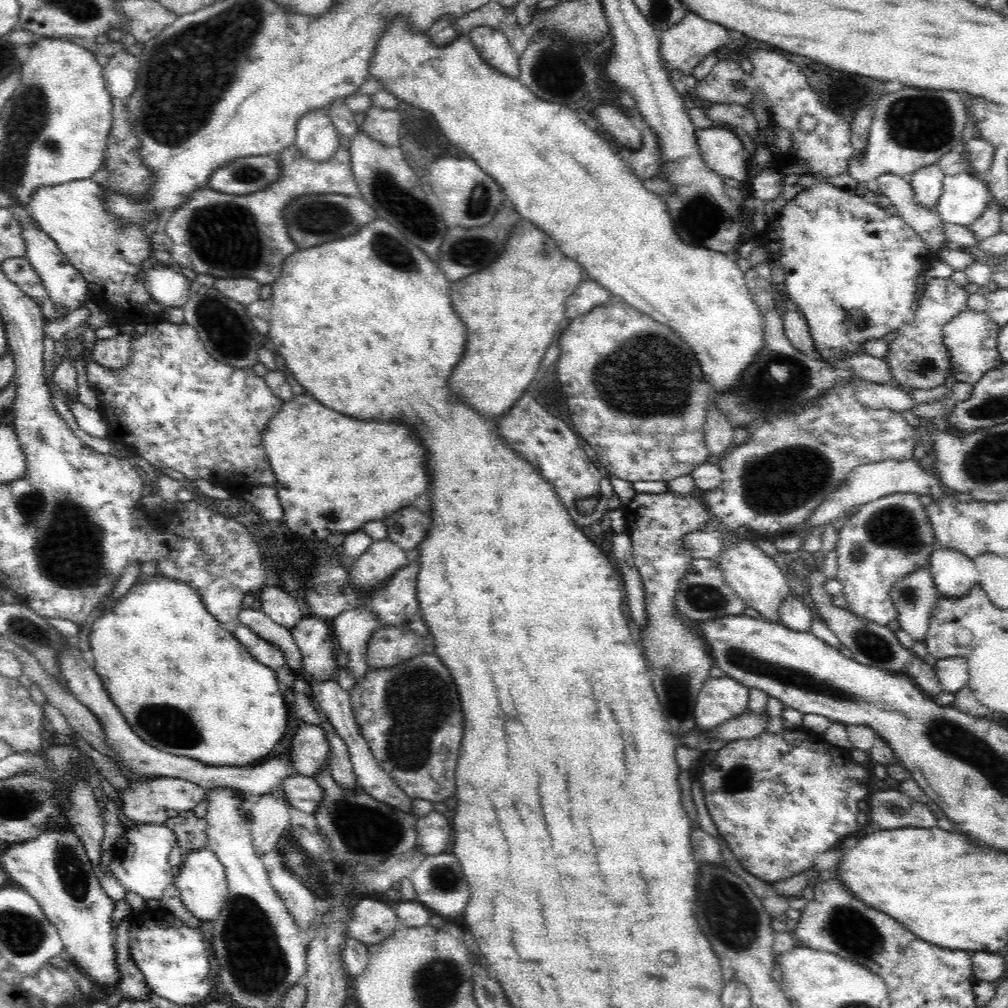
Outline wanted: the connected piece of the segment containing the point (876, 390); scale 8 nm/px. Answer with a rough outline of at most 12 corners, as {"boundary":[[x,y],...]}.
{"boundary":[[860,380],[857,401],[900,413],[916,404],[908,390]]}

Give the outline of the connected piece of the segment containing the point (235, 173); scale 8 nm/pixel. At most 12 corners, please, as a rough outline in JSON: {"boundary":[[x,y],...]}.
{"boundary":[[278,153],[248,156],[212,172],[208,187],[252,194],[280,180]]}

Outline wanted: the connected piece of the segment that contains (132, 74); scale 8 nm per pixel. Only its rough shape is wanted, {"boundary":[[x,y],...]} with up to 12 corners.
{"boundary":[[112,55],[103,68],[114,99],[128,100],[137,86],[139,57]]}

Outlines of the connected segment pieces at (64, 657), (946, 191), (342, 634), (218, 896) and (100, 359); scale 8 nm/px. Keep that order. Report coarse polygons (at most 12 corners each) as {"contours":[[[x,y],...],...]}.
{"contours":[[[75,640],[58,654],[64,686],[96,715],[129,774],[206,790],[279,791],[289,752],[256,766],[210,766],[150,746],[132,730]],[[971,171],[944,177],[936,209],[944,223],[970,227],[991,197]],[[365,604],[330,620],[360,683],[371,670],[367,646],[380,622]],[[193,851],[174,887],[200,921],[216,920],[228,898],[224,865]],[[93,178],[38,187],[29,214],[87,280],[135,333],[97,339],[119,369],[162,318],[142,228],[106,211]]]}

